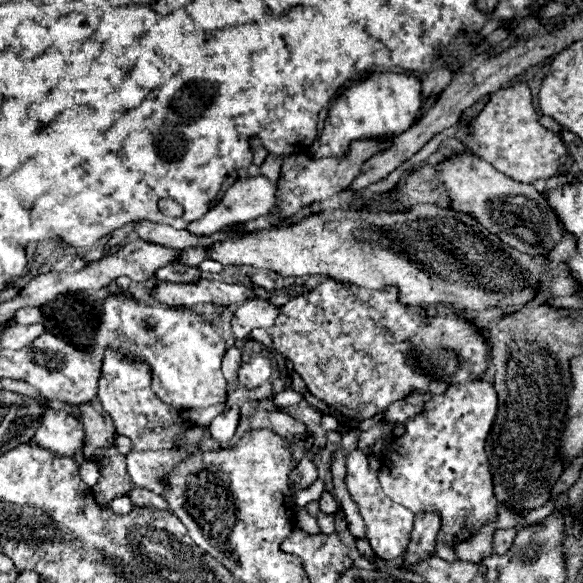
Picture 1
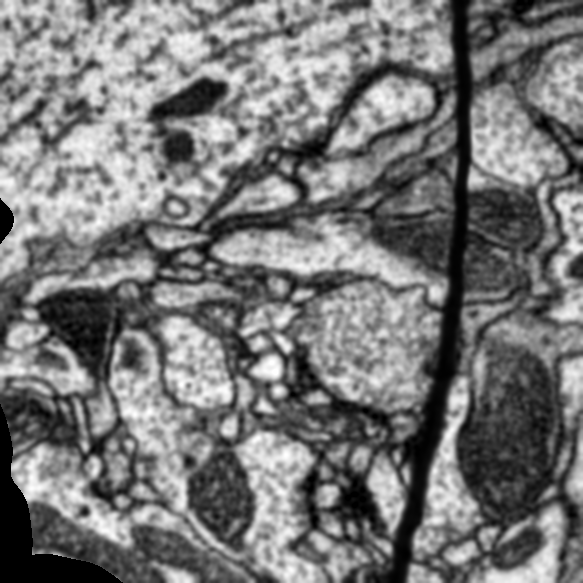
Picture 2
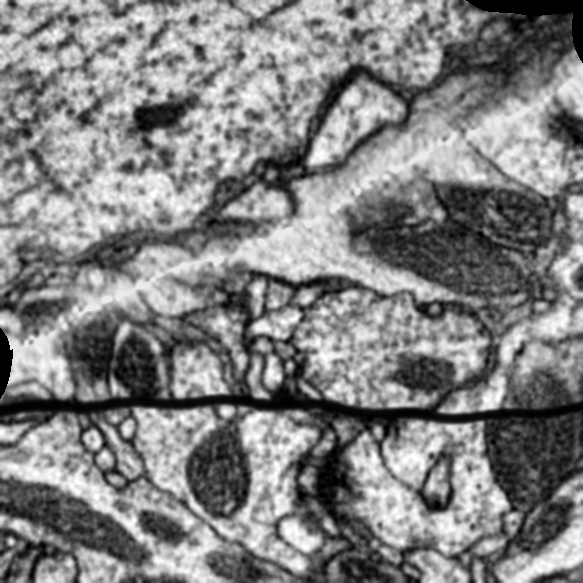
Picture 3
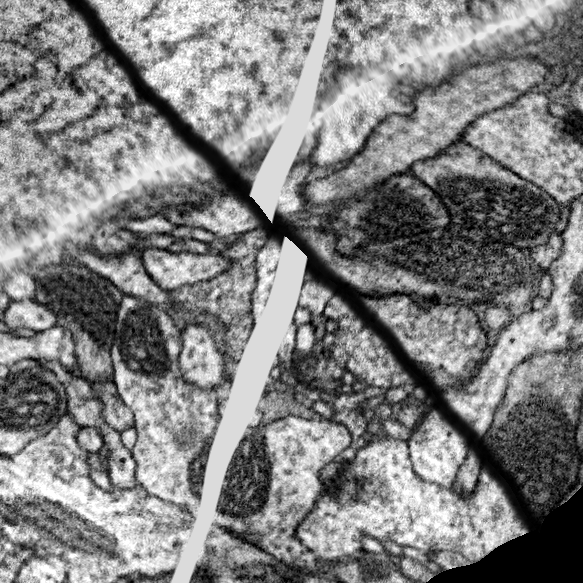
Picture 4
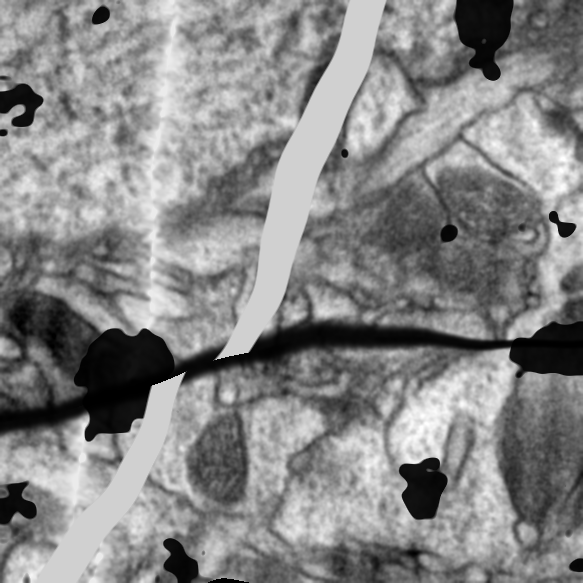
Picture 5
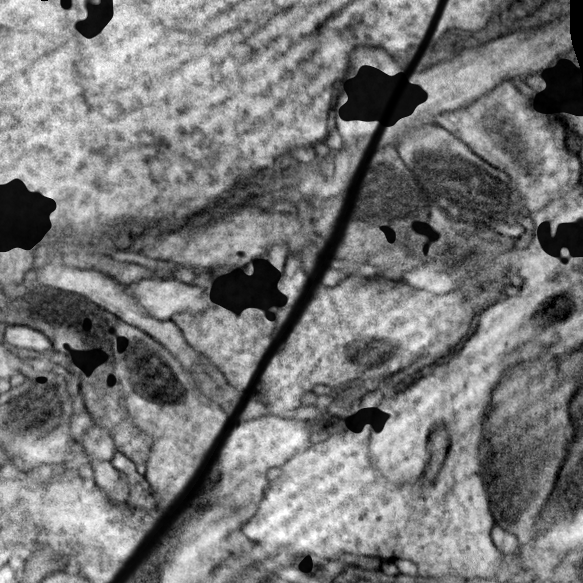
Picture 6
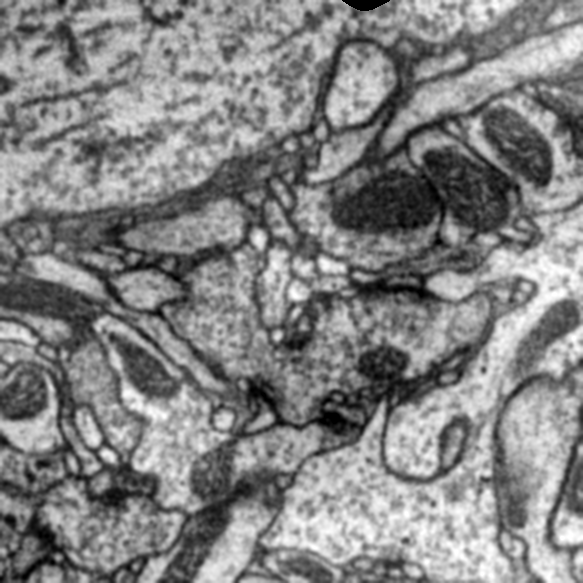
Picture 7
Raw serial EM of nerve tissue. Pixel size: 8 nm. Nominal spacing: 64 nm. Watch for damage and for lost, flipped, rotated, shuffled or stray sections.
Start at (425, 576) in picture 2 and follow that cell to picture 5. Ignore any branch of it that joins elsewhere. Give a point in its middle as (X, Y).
(428, 561)

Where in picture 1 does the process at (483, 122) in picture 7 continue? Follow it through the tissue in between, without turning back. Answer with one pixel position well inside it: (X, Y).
(508, 134)

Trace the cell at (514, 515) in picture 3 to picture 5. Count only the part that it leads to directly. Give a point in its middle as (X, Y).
(530, 536)

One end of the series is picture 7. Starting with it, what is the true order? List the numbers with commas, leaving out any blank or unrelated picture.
7, 6, 5, 4, 3, 2, 1

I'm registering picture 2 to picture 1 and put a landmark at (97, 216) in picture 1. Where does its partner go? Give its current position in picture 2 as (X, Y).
(101, 216)

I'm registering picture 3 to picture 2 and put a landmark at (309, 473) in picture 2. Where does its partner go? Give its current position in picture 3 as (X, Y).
(299, 456)

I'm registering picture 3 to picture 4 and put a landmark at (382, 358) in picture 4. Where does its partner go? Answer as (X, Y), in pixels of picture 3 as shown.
(357, 384)

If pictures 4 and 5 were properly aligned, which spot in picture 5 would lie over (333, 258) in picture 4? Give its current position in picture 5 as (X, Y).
(357, 268)

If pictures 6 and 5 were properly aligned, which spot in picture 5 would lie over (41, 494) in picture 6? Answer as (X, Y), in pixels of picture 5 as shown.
(6, 457)

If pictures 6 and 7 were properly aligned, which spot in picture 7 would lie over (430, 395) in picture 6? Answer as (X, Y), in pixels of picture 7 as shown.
(444, 403)

